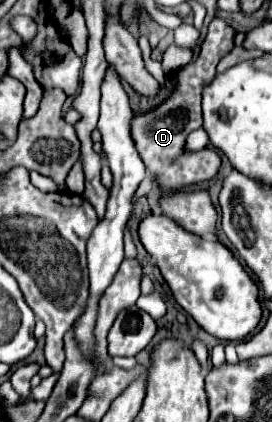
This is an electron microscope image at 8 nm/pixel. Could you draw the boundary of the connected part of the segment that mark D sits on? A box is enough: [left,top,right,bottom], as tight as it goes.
[131,17,237,191]

